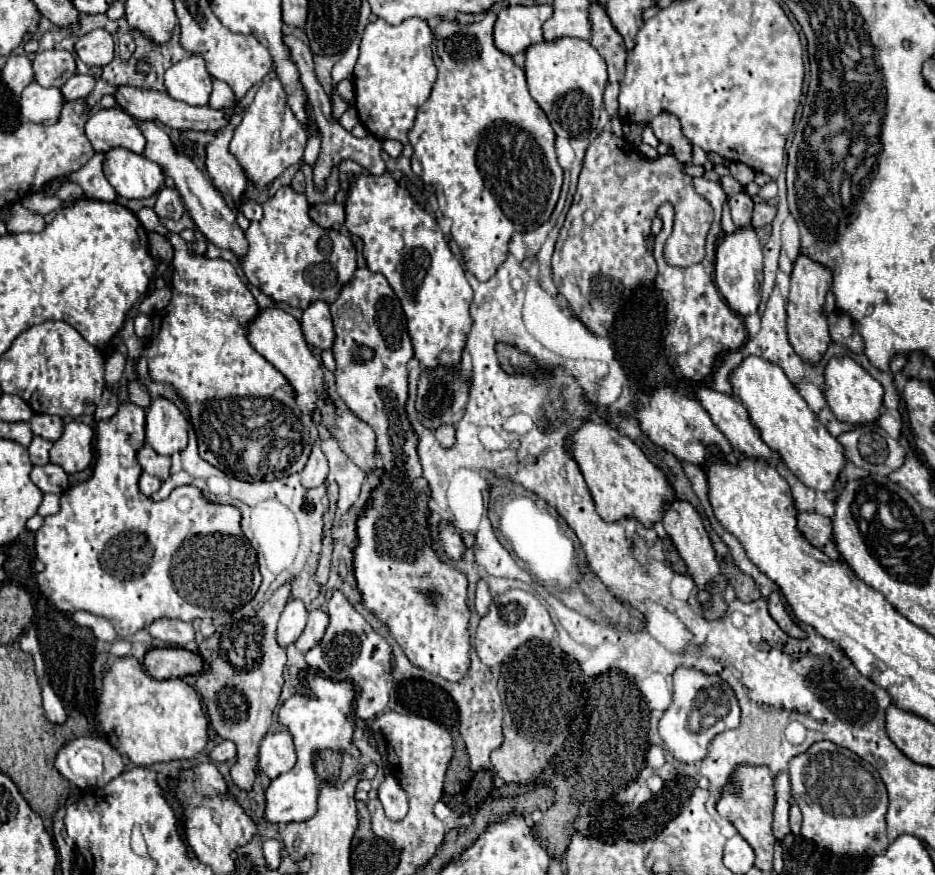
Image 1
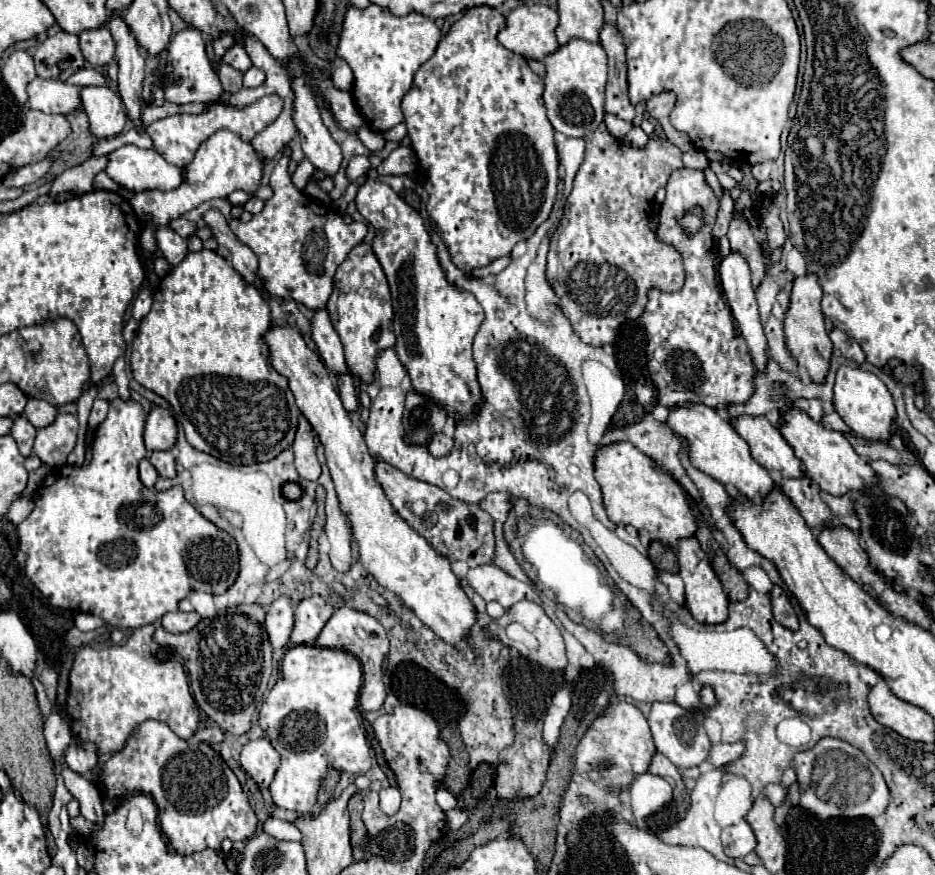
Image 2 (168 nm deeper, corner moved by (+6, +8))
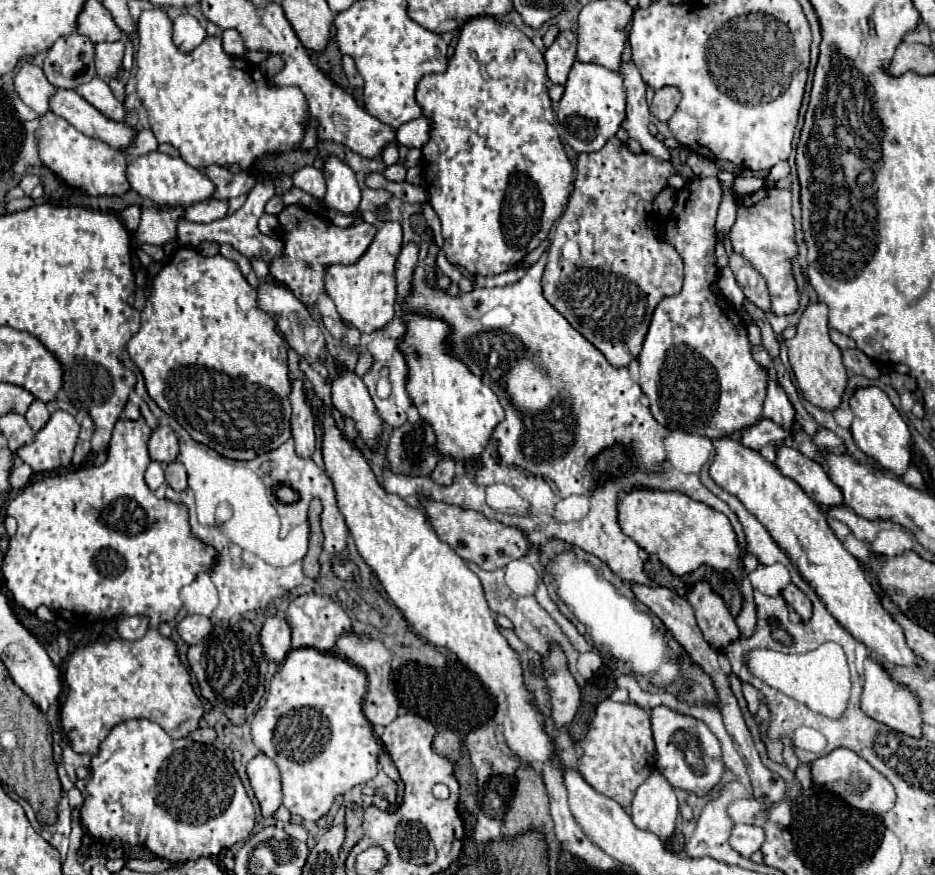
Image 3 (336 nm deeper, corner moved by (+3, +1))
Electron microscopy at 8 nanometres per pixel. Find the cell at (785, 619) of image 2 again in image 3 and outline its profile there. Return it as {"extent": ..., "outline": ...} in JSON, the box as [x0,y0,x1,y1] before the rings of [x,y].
{"extent":[781,583,811,623],"outline":[[[789,583],[789,585],[781,591],[781,595],[783,595],[783,599],[787,601],[787,605],[797,611],[797,615],[801,617],[803,623],[807,623],[807,621],[811,619],[811,601],[809,601],[793,583]]]}

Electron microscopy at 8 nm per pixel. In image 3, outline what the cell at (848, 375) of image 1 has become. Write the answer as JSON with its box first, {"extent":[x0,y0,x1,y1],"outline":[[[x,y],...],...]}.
{"extent":[849,385,911,475],"outline":[[[875,385],[871,387],[859,387],[851,401],[849,407],[853,411],[853,423],[851,423],[851,435],[857,443],[857,447],[873,457],[879,465],[883,465],[883,469],[895,473],[895,475],[903,475],[909,461],[911,461],[911,433],[907,429],[907,423],[901,419],[899,411],[893,407],[893,403],[889,401],[887,393]]]}

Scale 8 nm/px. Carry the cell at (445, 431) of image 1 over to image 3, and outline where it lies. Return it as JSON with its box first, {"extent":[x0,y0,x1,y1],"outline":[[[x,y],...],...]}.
{"extent":[431,457,455,485],"outline":[[[441,457],[439,465],[431,473],[433,481],[439,483],[439,485],[449,485],[453,475],[455,475],[455,461],[451,457]]]}

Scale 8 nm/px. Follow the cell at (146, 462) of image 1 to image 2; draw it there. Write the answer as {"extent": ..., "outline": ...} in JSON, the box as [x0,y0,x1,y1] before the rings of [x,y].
{"extent":[150,452,176,478],"outline":[[[154,452],[150,456],[150,462],[152,466],[158,470],[160,476],[164,478],[176,478],[176,460],[172,456],[172,452]]]}

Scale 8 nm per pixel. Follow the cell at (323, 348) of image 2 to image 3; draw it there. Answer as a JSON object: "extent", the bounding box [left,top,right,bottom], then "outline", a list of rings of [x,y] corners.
{"extent":[331,363,383,447],"outline":[[[333,363],[331,393],[335,409],[341,415],[351,417],[357,425],[359,435],[369,447],[373,447],[381,435],[383,419],[377,415],[371,395],[361,377],[351,373],[343,363]]]}

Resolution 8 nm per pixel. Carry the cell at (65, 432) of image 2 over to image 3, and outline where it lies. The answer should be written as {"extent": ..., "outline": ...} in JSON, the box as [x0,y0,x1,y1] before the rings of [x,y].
{"extent":[15,411,79,473],"outline":[[[55,411],[47,425],[35,435],[35,441],[15,451],[15,455],[37,473],[69,467],[77,435],[79,423],[75,417],[65,411]]]}

